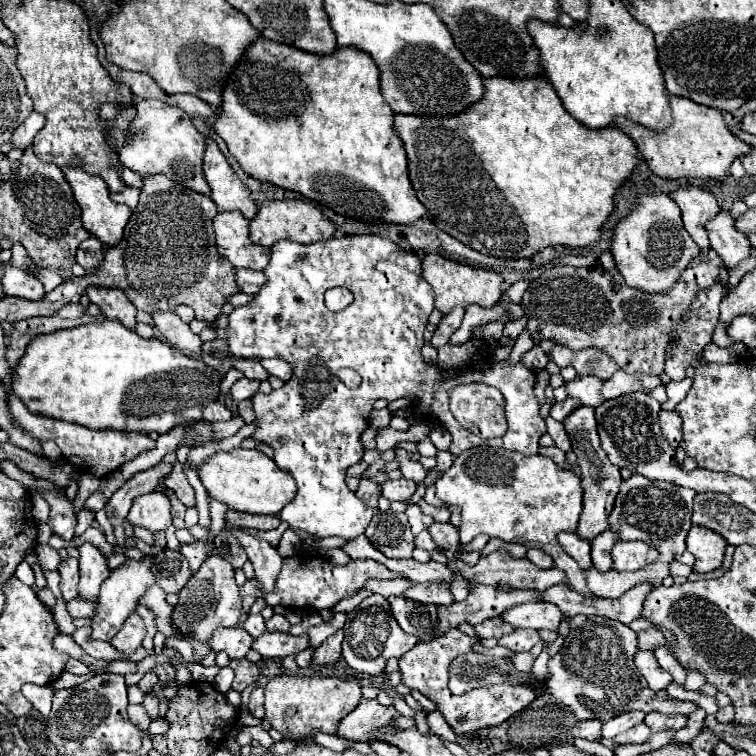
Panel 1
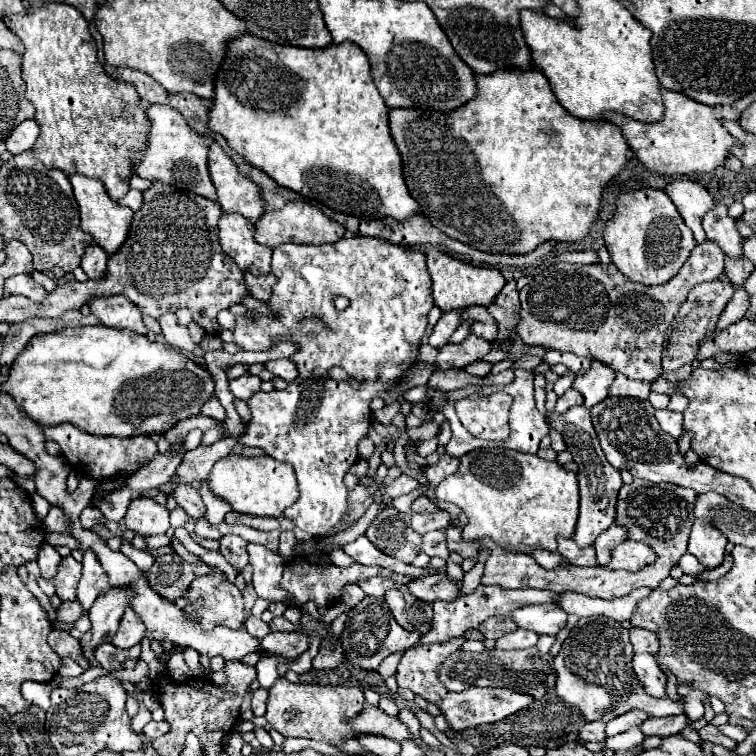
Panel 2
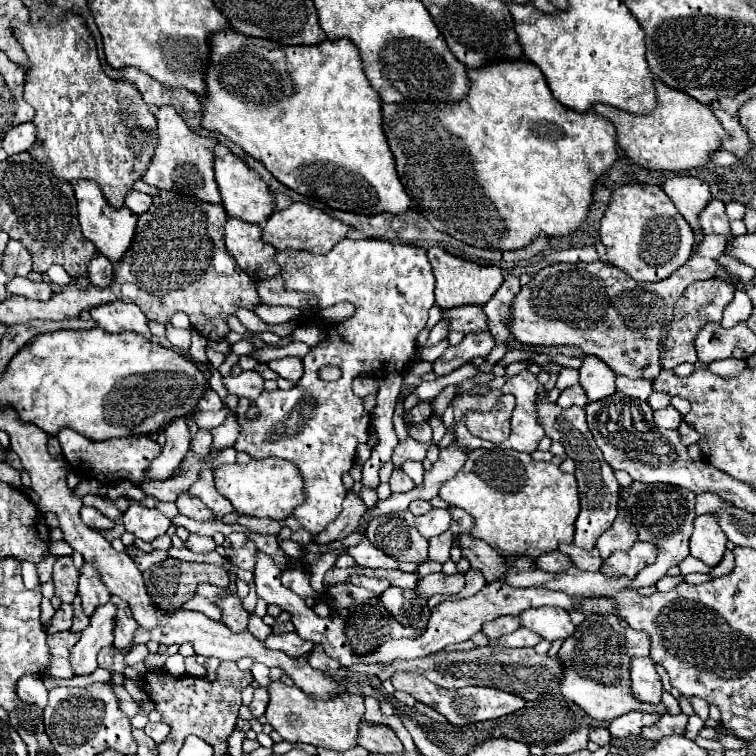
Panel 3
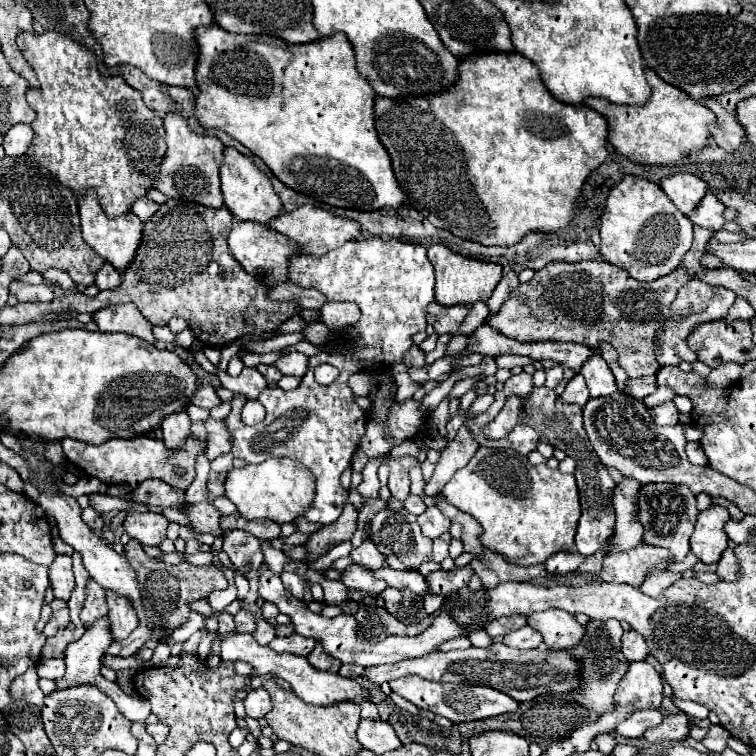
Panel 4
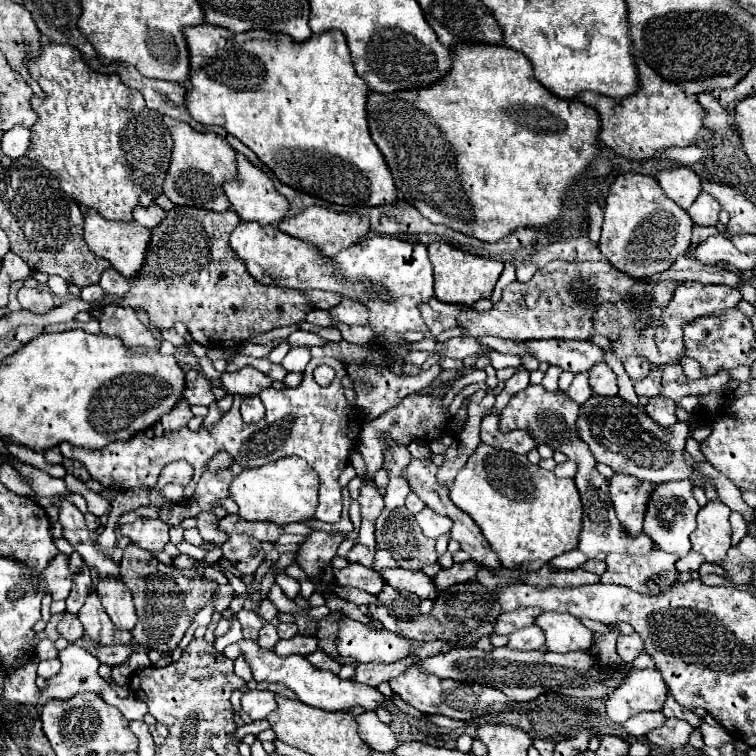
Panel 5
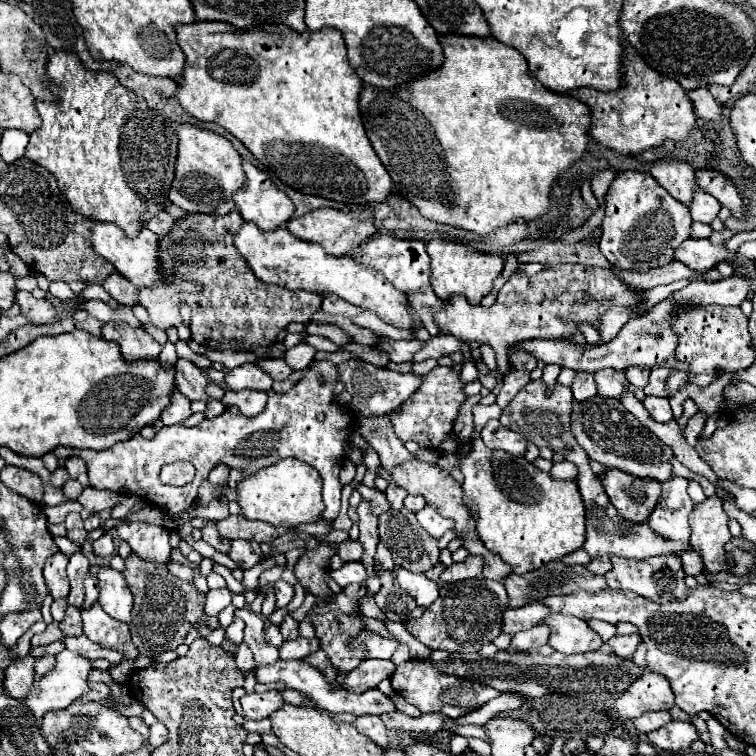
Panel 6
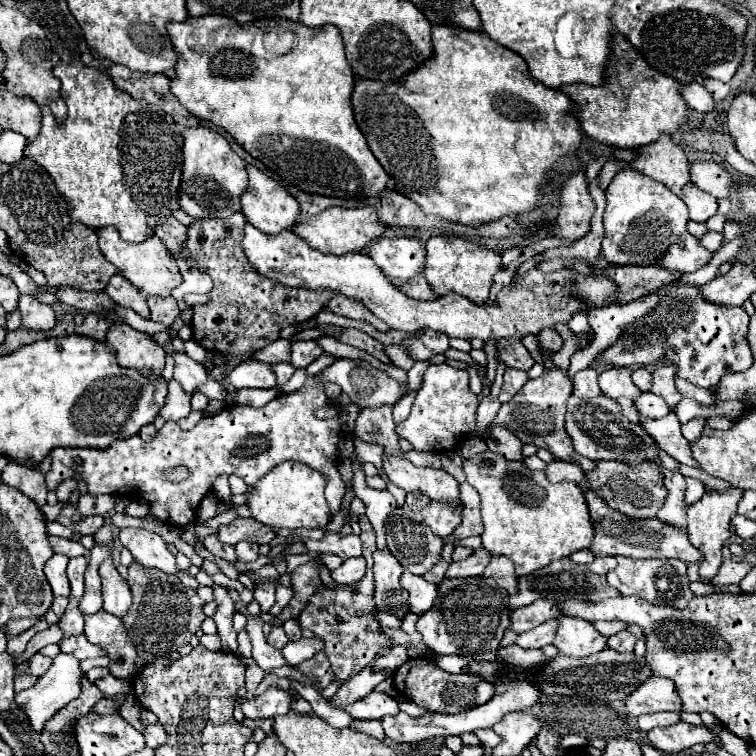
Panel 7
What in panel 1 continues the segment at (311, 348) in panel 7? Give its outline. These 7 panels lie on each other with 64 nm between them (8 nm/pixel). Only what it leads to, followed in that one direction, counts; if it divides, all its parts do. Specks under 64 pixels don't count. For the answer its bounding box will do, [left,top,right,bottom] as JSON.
[260,358,292,382]

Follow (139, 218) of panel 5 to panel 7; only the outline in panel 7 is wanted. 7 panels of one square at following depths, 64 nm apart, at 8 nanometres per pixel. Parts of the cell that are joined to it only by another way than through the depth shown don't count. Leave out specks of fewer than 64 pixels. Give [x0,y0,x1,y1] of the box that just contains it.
[156,218,186,254]

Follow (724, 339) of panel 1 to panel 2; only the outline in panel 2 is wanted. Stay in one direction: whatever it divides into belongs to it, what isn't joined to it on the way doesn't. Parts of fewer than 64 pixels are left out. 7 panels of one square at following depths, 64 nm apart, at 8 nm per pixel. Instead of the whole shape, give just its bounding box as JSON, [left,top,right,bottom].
[716,288,749,330]

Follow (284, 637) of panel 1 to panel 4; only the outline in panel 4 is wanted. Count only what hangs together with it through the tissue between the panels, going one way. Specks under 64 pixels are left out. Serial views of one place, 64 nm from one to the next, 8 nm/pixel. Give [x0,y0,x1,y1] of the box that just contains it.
[270,634,316,656]

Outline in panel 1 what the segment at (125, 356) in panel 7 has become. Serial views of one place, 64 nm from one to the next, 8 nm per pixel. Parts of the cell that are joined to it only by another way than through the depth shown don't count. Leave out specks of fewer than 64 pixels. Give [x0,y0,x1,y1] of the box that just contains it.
[88,288,136,328]

